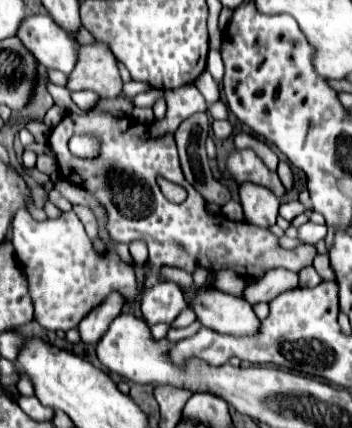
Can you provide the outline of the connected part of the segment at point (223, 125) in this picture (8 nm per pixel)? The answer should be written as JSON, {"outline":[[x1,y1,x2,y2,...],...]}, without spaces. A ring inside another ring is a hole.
{"outline":[[214,120,212,122,212,130,214,130,216,138,220,138,220,140,226,140,226,138,232,136,232,124,228,120,222,120,222,122]]}

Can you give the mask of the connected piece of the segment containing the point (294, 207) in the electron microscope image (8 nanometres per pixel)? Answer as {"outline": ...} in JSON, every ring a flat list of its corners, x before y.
{"outline":[[284,202,284,204,280,204,280,216,286,218,286,220,292,220,298,214,304,214,304,212,306,212,306,206,300,204,300,202]]}

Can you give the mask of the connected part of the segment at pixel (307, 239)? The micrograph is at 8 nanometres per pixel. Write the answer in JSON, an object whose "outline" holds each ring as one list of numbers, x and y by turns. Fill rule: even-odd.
{"outline":[[306,222,298,228,298,236,302,240,302,244,314,244,316,238,324,238,326,236,326,226,318,226,314,222]]}

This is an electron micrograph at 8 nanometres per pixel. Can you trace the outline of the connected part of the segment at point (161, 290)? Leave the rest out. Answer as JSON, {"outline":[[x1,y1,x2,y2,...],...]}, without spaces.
{"outline":[[162,282,150,292,142,294,140,308,148,326,156,322,170,324,183,310,186,310,186,302,182,290,174,282]]}

